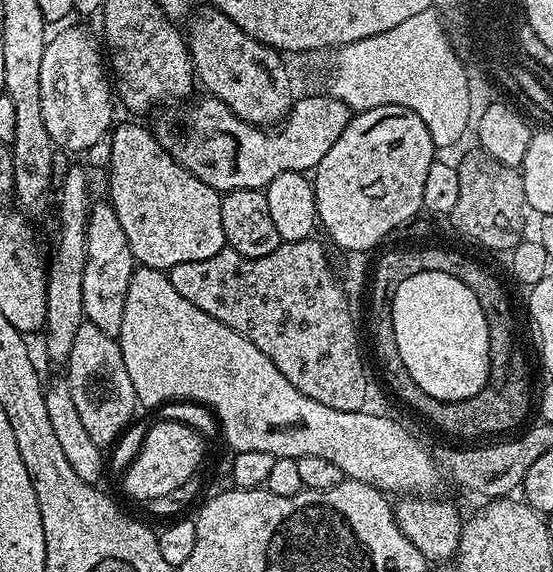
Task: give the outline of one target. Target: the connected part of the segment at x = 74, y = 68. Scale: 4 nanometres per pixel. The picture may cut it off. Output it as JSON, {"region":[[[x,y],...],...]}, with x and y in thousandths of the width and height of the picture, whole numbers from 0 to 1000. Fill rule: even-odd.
{"region":[[[121,49],[110,54],[107,59],[96,61],[83,72],[81,84],[76,100],[76,117],[71,119],[71,150],[72,150],[72,175],[76,177],[76,187],[72,196],[78,201],[78,213],[85,222],[85,234],[92,238],[98,253],[128,262],[132,266],[143,266],[146,262],[157,262],[179,250],[199,233],[203,220],[206,219],[208,208],[204,208],[204,178],[208,185],[208,175],[204,170],[204,154],[199,138],[193,131],[193,115],[190,110],[190,98],[181,68],[175,68],[150,49]]]}

